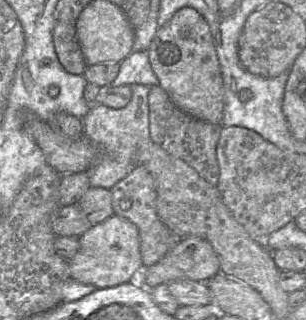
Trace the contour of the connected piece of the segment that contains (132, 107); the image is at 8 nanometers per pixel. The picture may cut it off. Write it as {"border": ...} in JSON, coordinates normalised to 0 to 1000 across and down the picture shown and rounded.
{"border":[[[461,263],[428,266],[431,309],[422,325],[392,341],[340,328],[297,334],[268,372],[275,419],[320,469],[320,494],[288,534],[297,581],[366,591],[408,556],[441,522],[441,484],[451,463],[493,438],[487,363],[490,272]]]}

